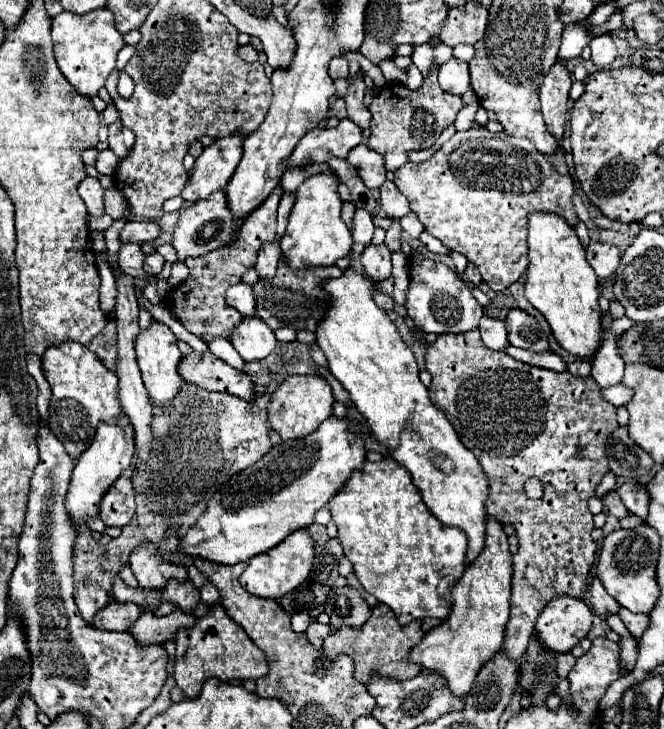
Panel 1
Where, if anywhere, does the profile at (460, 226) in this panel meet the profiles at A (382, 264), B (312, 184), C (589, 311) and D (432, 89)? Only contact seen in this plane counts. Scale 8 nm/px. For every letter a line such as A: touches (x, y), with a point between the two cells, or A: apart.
A: apart
B: apart
C: touches (527, 233)
D: touches (401, 166)

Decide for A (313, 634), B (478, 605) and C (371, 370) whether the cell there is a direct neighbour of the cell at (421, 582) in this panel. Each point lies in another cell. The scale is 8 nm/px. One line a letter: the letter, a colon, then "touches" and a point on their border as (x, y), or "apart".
A: apart
B: touches (452, 589)
C: touches (429, 509)

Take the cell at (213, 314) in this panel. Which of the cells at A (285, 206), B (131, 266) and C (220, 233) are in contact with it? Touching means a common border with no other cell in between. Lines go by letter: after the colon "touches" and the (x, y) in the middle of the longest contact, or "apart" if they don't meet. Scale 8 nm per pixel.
A: touches (276, 215)
B: apart
C: touches (218, 247)

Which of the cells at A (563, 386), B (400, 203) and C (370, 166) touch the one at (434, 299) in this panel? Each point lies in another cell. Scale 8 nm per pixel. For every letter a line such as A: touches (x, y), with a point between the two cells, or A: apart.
A: touches (458, 333)
B: apart
C: apart

